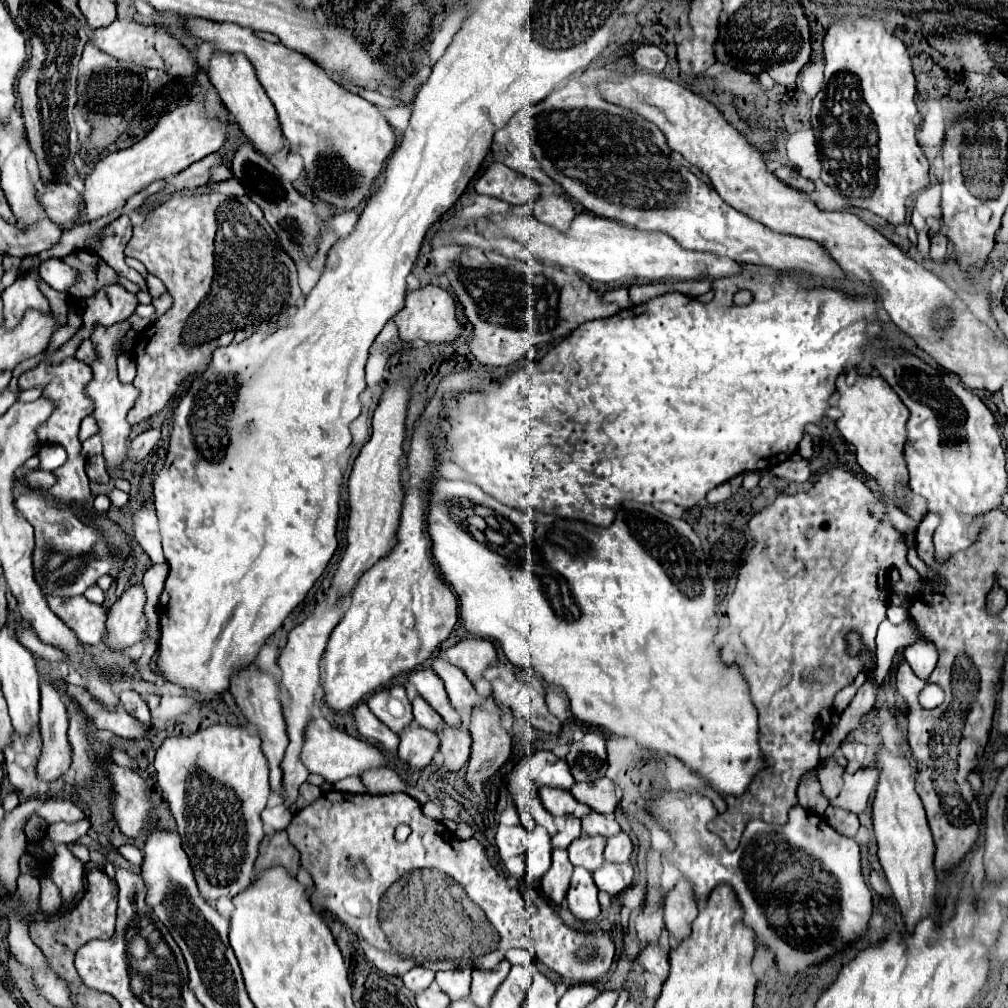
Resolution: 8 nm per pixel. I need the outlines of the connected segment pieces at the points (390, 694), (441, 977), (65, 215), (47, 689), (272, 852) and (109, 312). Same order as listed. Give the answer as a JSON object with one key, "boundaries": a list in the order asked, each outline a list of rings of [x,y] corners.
{"boundaries":[[[[400,684],[374,692],[366,700],[366,704],[372,710],[372,714],[380,722],[384,722],[392,732],[400,732],[404,726],[408,726],[414,720],[410,700],[406,698],[406,690]]],[[[472,968],[436,972],[436,982],[452,1000],[460,1000],[470,994],[470,974],[472,974]]],[[[48,184],[46,192],[38,196],[50,220],[60,224],[64,230],[84,224],[84,200],[70,188],[70,184]]],[[[40,680],[40,730],[42,730],[44,750],[36,770],[42,780],[54,780],[70,768],[70,744],[66,738],[66,730],[68,730],[66,704],[62,702],[62,696],[58,694],[56,686],[50,680]]],[[[286,830],[276,832],[276,834],[268,836],[266,840],[262,840],[256,872],[264,870],[264,868],[270,868],[270,866],[284,866],[292,876],[296,876],[298,864],[300,864],[300,854],[290,844]]],[[[108,284],[100,292],[96,292],[92,298],[86,300],[86,310],[82,316],[82,328],[58,350],[50,352],[46,360],[50,364],[60,364],[64,358],[74,356],[78,346],[92,336],[96,326],[110,328],[112,324],[124,322],[128,316],[132,316],[134,308],[138,306],[136,296],[126,292],[118,284]]]]}

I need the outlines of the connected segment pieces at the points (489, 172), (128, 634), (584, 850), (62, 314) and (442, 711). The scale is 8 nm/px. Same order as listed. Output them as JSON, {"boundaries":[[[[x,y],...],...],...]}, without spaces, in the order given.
{"boundaries":[[[[492,162],[476,180],[474,190],[516,206],[532,204],[540,194],[540,186],[532,178],[508,168],[502,162]]],[[[132,584],[108,612],[108,636],[104,640],[108,648],[124,650],[148,634],[148,620],[144,616],[146,596],[136,586],[142,584]]],[[[580,836],[568,846],[568,856],[574,866],[582,866],[588,872],[596,872],[604,860],[602,852],[606,846],[606,838],[602,836]]],[[[32,266],[31,272],[37,278],[40,291],[48,298],[50,308],[56,310],[56,318],[58,318],[58,320],[62,322],[62,326],[64,326],[64,324],[66,324],[66,312],[68,312],[68,296],[52,290],[52,288],[40,278],[38,271],[38,267]]],[[[420,668],[408,674],[408,682],[416,686],[418,694],[442,716],[444,722],[452,726],[460,726],[460,716],[448,702],[448,696],[444,692],[442,680],[430,670],[430,668]]]]}

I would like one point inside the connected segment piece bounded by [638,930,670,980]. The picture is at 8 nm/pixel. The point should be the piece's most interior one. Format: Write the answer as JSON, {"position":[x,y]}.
{"position":[654,958]}

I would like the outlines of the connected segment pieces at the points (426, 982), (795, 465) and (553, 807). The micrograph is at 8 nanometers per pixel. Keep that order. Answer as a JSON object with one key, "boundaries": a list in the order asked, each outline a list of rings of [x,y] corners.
{"boundaries":[[[[414,966],[402,976],[402,980],[406,988],[410,988],[414,994],[420,994],[434,982],[434,970],[428,970],[424,966]]],[[[786,460],[786,462],[778,464],[778,466],[774,466],[772,472],[778,478],[786,478],[790,482],[806,482],[810,478],[810,474],[812,474],[812,468],[810,468],[808,460],[800,460],[800,462]]],[[[542,786],[540,788],[540,800],[544,804],[544,808],[552,814],[552,816],[566,816],[572,814],[576,818],[582,818],[590,812],[590,808],[586,804],[580,804],[570,790],[562,790],[562,788],[550,788],[550,786]]]]}

